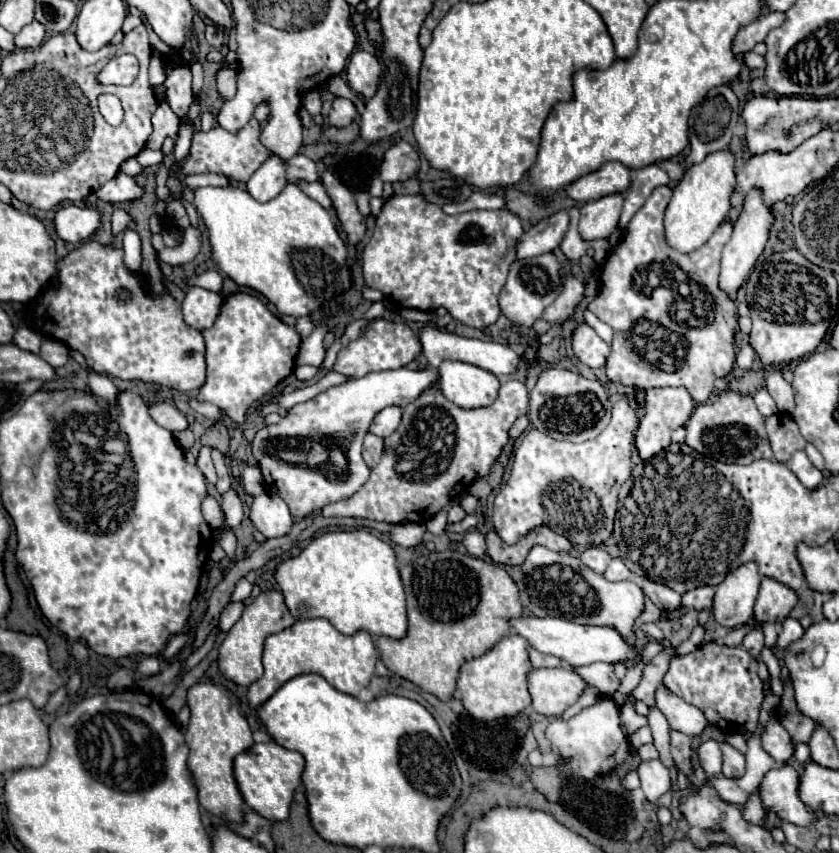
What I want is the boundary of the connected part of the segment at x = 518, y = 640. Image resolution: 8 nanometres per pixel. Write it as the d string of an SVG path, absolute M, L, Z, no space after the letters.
M511 634L495 644L493 650L465 662L457 682L463 706L475 720L497 720L505 716L515 716L531 706L531 696L527 690L527 674L533 670L529 662L529 642L519 634Z

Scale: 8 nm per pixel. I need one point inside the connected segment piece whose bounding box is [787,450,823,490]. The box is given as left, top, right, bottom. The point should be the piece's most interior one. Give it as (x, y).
(810, 477)

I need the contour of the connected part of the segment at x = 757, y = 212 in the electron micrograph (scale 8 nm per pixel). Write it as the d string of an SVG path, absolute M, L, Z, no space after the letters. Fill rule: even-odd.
M751 190L747 200L745 200L745 206L735 222L735 228L733 228L733 236L731 240L727 242L727 246L723 248L723 258L721 258L721 274L719 274L719 286L723 288L723 292L727 294L729 300L737 300L737 292L739 288L743 286L743 282L747 280L751 268L755 266L757 258L761 256L767 240L769 240L769 228L773 226L773 216L771 216L771 210L763 204L763 196L761 196L761 190Z

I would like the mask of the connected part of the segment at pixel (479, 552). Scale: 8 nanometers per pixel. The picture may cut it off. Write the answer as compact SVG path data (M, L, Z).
M473 530L473 532L467 532L465 538L461 540L461 544L465 546L465 550L475 556L475 558L483 558L485 556L485 534L479 532L479 530Z

